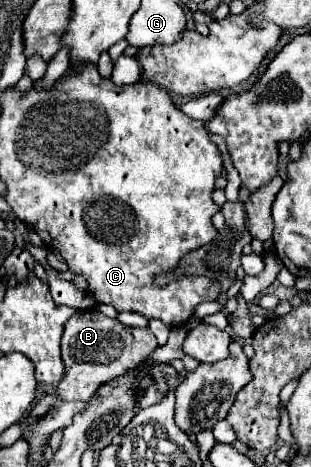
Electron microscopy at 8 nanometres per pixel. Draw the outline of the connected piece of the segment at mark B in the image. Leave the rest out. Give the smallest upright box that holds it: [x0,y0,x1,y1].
[39,310,157,402]

